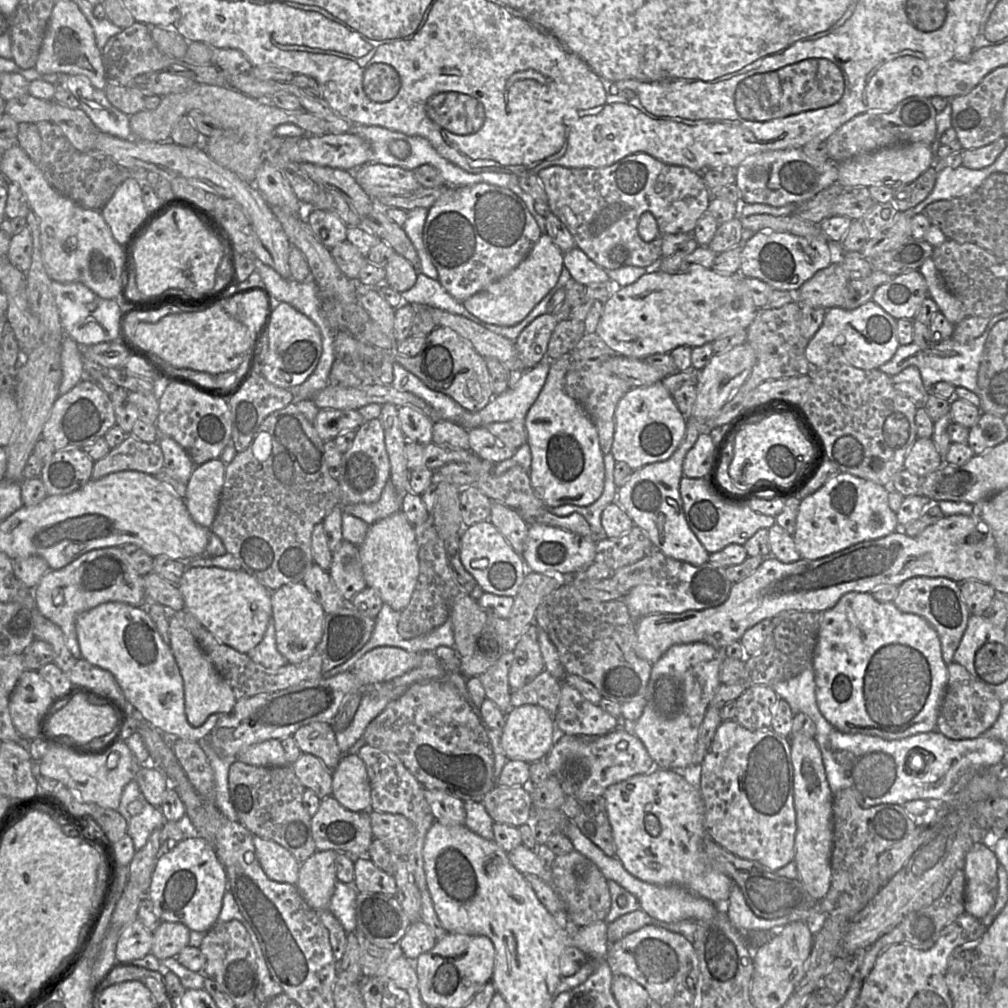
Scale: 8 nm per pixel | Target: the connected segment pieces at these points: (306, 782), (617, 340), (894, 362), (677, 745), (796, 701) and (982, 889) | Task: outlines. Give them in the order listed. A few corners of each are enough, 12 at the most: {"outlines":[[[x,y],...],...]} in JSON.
{"outlines":[[[302,753],[290,766],[318,798],[331,795],[332,772]],[[648,273],[595,333],[637,359],[747,329],[740,274]],[[989,331],[966,343],[900,345],[879,370],[919,370],[930,390],[943,381],[979,394]],[[695,642],[652,664],[630,731],[655,768],[693,768],[721,684],[721,651]],[[812,667],[771,687],[815,723],[832,792],[862,807],[944,800],[1007,752],[986,736],[844,733]],[[983,843],[965,856],[965,913],[982,919],[998,894],[999,862]]]}

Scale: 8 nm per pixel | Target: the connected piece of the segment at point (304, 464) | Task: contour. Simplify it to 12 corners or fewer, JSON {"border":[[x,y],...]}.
{"border":[[291,403],[226,464],[211,533],[269,591],[302,582],[341,489]]}

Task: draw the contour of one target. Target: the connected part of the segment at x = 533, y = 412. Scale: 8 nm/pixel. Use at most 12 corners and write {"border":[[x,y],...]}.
{"border":[[553,361],[524,420],[528,476],[548,508],[591,505],[605,454]]}

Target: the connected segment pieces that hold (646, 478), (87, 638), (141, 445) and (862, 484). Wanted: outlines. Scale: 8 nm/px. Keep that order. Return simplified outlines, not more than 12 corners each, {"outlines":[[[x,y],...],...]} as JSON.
{"outlines":[[[687,418],[666,460],[617,488],[617,503],[655,550],[692,565],[710,553],[690,529],[683,461],[709,419]],[[145,608],[76,617],[81,657],[170,738],[203,743],[173,653]],[[129,434],[94,462],[92,479],[163,470],[158,442]],[[840,472],[792,536],[823,558],[898,531],[889,487]]]}

